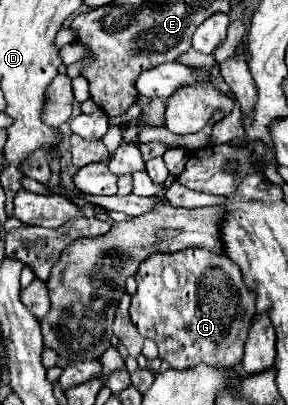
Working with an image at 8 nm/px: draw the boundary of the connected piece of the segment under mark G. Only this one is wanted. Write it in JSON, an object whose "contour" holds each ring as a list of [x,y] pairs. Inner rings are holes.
{"contour":[[[187,248],[173,254],[153,254],[135,274],[137,294],[131,298],[131,322],[143,338],[151,338],[157,344],[159,358],[169,362],[173,370],[193,368],[201,362],[217,370],[227,370],[239,366],[243,358],[243,346],[255,316],[255,294],[247,290],[235,262],[227,258],[223,268],[219,262],[221,260],[205,248]]]}

